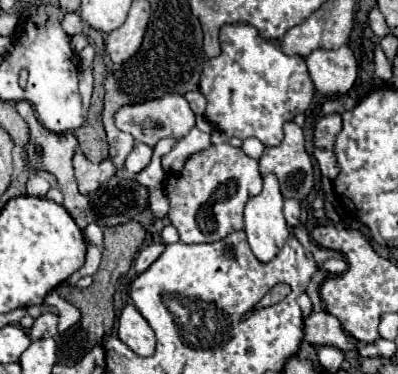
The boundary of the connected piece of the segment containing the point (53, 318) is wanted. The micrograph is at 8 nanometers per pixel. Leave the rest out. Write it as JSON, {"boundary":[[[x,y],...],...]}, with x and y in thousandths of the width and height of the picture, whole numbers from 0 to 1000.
{"boundary":[[[108,837],[88,853],[83,874],[73,880],[73,901],[78,912],[93,912],[93,906],[141,901],[146,896],[146,845],[133,837]]]}

